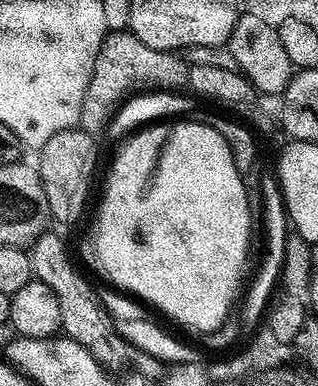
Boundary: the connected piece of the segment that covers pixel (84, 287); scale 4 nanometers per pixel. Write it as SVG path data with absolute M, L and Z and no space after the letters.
M51 229L44 230L42 235L36 237L30 244L31 269L34 278L40 279L53 293L57 293L57 301L61 304L61 331L66 338L77 341L98 363L102 363L108 369L115 369L118 363L127 359L129 344L124 340L111 319L102 301L99 299L99 291L91 288L91 283L85 276L79 275L79 271L67 260L67 247L59 235L54 235Z

